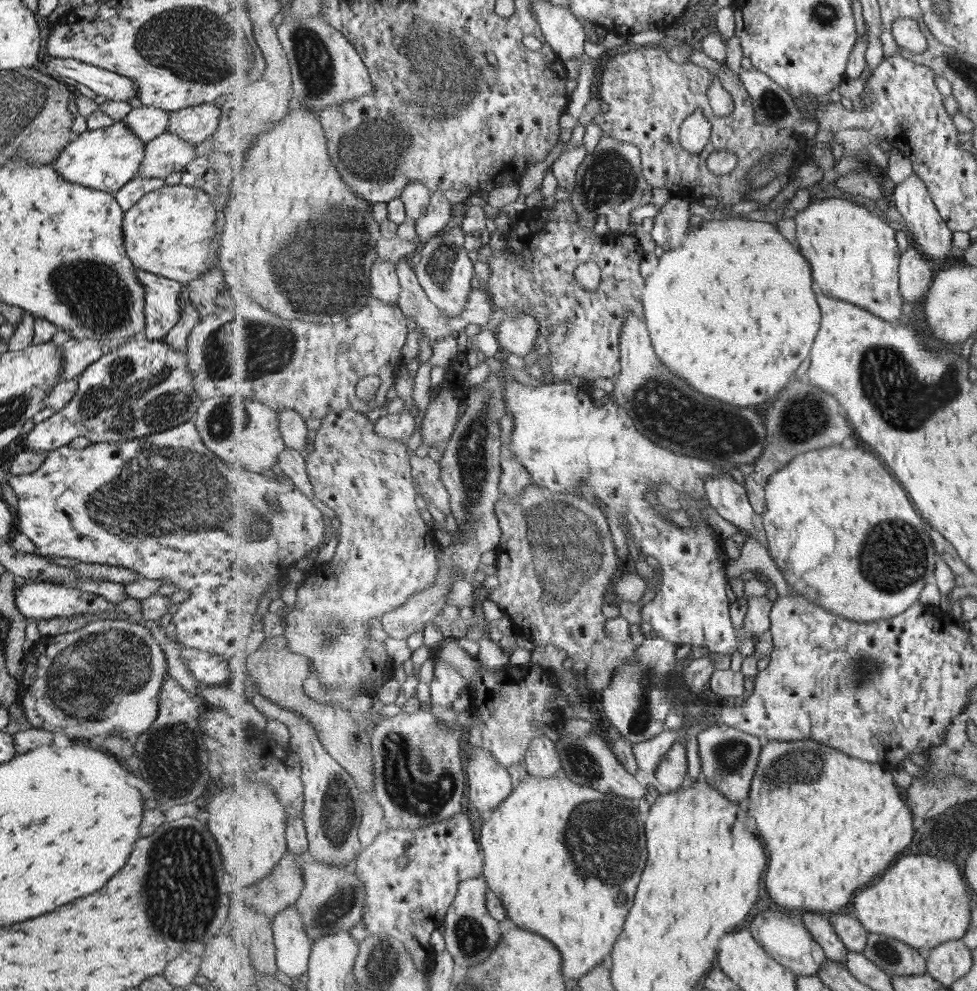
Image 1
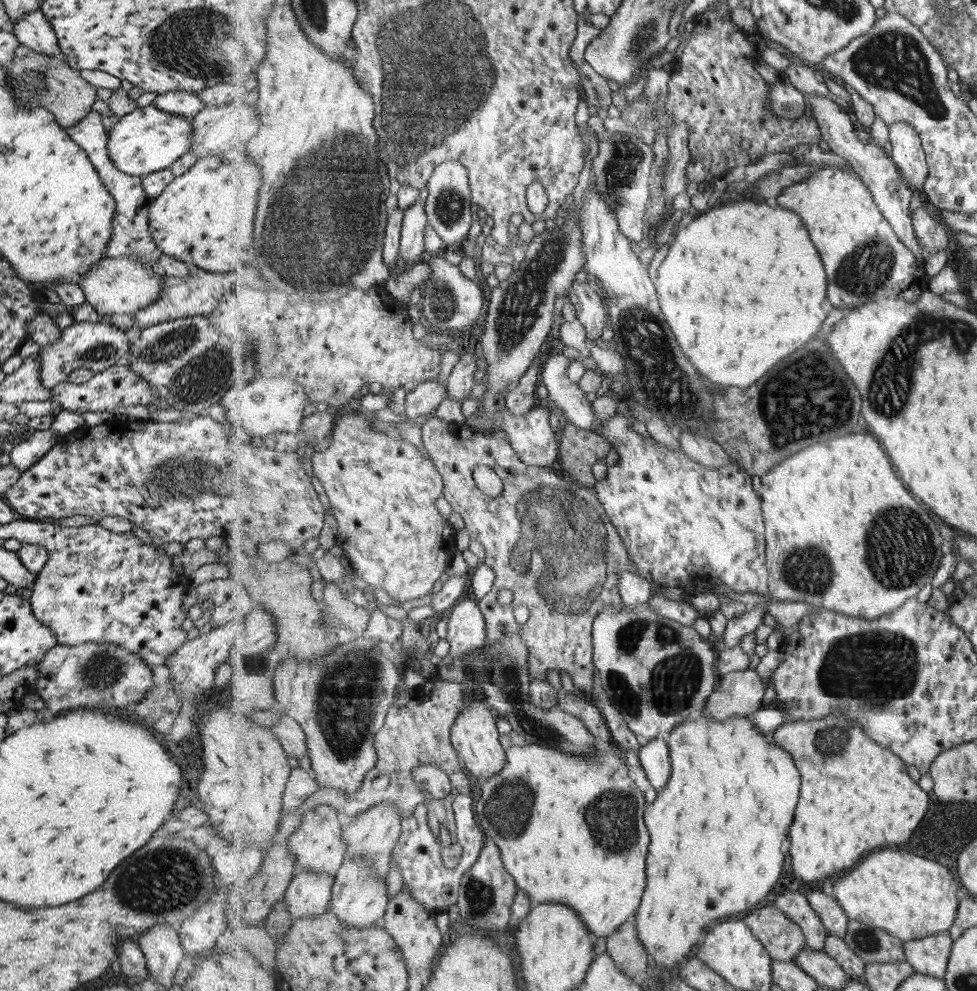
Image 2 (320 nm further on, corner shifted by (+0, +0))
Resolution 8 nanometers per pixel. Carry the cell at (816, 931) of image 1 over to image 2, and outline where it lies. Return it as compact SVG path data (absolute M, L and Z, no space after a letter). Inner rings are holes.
M787 892L777 898L775 906L782 910L787 918L791 918L801 926L809 947L823 950L830 934L817 911L811 906L807 896L799 894L799 892Z

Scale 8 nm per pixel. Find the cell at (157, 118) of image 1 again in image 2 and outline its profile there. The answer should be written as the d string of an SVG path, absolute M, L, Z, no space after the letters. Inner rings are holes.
M184 90L157 95L151 104L155 105L159 110L169 114L181 115L186 119L195 116L205 106L198 93Z

